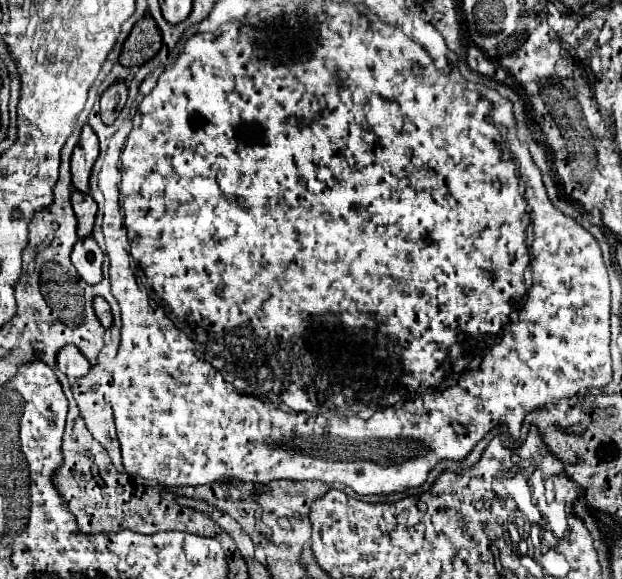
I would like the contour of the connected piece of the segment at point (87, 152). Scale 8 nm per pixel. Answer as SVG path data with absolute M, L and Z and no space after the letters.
M84 126L80 134L80 142L72 152L72 184L80 192L90 192L90 170L98 158L98 136L90 126Z

